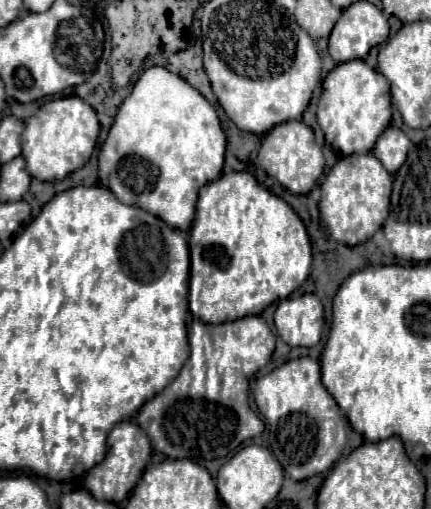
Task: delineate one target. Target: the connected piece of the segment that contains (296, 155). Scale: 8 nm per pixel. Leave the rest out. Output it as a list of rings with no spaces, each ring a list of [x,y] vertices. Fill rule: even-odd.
[[[287,121],[275,125],[265,135],[259,149],[259,165],[265,169],[267,175],[277,179],[285,189],[301,195],[301,193],[309,193],[317,185],[325,167],[325,159],[319,145],[315,143],[315,135],[311,127],[307,127],[303,121]]]

